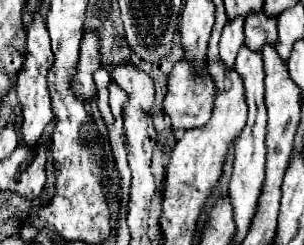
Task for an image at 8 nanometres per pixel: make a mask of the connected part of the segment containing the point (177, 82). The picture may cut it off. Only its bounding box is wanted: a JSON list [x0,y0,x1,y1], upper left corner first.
[162,61,218,129]

